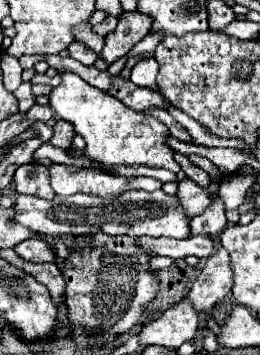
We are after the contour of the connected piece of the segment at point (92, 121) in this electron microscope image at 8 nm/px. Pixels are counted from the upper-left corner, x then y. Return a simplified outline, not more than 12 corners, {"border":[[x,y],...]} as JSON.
{"border":[[76,73],[50,107],[102,167],[180,171],[170,133]]}

